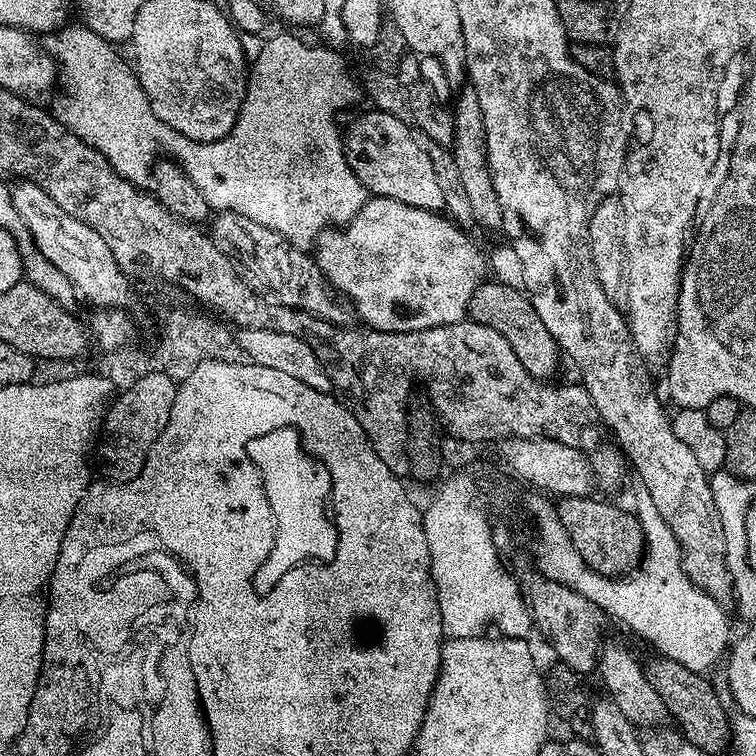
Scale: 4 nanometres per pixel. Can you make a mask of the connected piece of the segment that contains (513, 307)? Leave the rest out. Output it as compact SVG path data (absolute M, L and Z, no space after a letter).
M485 282L474 290L470 298L468 316L482 326L490 326L490 330L498 330L510 346L514 346L514 354L518 354L518 362L526 366L526 370L534 379L541 382L552 378L556 372L556 363L562 360L550 330L538 318L538 310L534 310L531 299L521 289L511 288L505 284Z

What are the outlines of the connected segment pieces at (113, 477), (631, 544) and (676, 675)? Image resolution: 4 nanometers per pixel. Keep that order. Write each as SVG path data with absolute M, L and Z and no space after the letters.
M148 372L137 380L133 380L132 384L123 389L108 405L108 410L104 413L102 431L98 436L98 449L100 448L100 464L104 467L104 472L108 475L105 477L109 481L131 480L133 476L138 475L143 470L149 450L162 434L162 430L166 430L166 422L170 422L170 406L174 406L176 386L177 381L170 379L166 374Z
M565 496L555 505L558 518L570 534L574 550L598 574L622 576L639 565L644 559L644 531L639 519L616 504L604 500L592 500L582 496Z
M661 655L655 659L646 664L648 681L662 698L667 715L676 719L675 727L680 735L706 754L712 754L716 747L727 749L730 744L730 712L724 709L715 690L704 681L705 677L694 670L686 670L682 662L667 660Z

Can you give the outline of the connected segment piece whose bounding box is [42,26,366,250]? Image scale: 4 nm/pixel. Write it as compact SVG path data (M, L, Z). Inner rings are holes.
M64 26L59 30L45 35L42 40L42 47L49 57L58 65L58 80L64 83L64 92L68 95L68 101L61 106L58 111L58 119L61 124L65 124L68 129L73 132L78 138L82 138L82 142L86 142L94 150L98 150L105 158L106 162L110 162L112 169L118 173L122 178L126 178L132 184L137 186L144 186L149 183L152 175L154 165L157 163L158 157L163 154L165 157L171 158L175 163L180 165L180 169L190 178L190 182L194 182L194 186L198 186L198 191L202 194L202 198L206 198L209 209L212 210L227 210L230 212L237 212L246 218L250 218L254 222L258 222L262 226L266 226L270 230L274 230L278 234L282 234L282 238L290 241L295 248L302 248L305 250L311 249L315 245L321 232L329 226L343 226L349 224L354 218L354 214L358 214L358 210L362 210L366 193L362 182L358 182L358 178L354 174L354 170L350 170L350 166L346 162L346 154L344 153L344 137L342 135L342 128L336 125L336 115L339 114L343 108L348 108L356 99L362 96L361 89L356 89L356 80L348 73L348 68L344 65L344 60L339 56L339 51L333 50L331 47L323 46L324 48L315 48L312 44L307 44L304 40L299 40L296 36L272 36L260 48L260 53L256 56L256 61L251 61L250 71L248 73L248 88L244 92L244 101L240 103L240 117L236 120L234 127L228 131L228 134L221 140L214 142L194 142L190 138L186 138L182 134L178 134L178 130L174 130L170 126L166 126L166 122L162 122L158 118L158 114L154 114L154 110L148 101L148 95L144 93L144 87L140 85L140 79L136 77L133 69L130 67L129 61L116 53L117 45L109 40L103 40L98 34L94 34L89 28L83 26ZM296 136L312 136L312 142L318 140L320 136L320 148L318 144L312 144L310 150L314 154L310 157L306 156L308 152L308 144L304 146L304 154L301 157L294 157L294 144L292 140L296 140ZM322 150L322 154L326 154L322 158L328 158L330 162L338 162L334 164L334 168L328 170L321 170L319 165L322 158L318 156L318 152Z

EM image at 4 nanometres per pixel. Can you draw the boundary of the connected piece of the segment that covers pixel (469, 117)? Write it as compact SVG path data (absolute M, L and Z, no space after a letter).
M464 86L460 97L456 100L456 108L452 112L454 138L450 151L458 166L458 174L462 177L462 187L466 189L466 199L470 201L472 219L484 228L503 229L502 206L498 206L498 194L494 194L494 182L488 169L486 154L486 126L482 122L482 110L478 106L478 94L471 86Z

